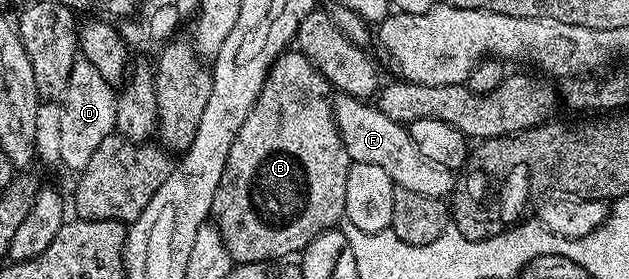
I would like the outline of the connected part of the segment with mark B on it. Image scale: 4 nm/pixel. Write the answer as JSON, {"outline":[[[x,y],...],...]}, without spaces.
{"outline":[[[285,51],[268,72],[258,99],[252,104],[246,123],[226,155],[226,171],[214,195],[211,220],[226,243],[226,251],[236,263],[263,261],[299,254],[318,235],[341,224],[346,207],[348,148],[340,138],[340,129],[332,115],[328,80],[299,51]]]}

